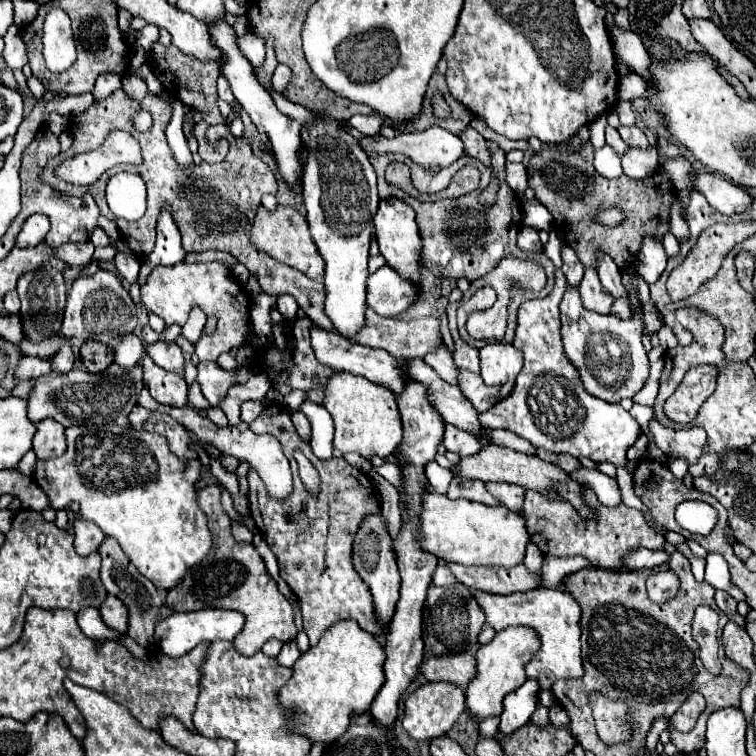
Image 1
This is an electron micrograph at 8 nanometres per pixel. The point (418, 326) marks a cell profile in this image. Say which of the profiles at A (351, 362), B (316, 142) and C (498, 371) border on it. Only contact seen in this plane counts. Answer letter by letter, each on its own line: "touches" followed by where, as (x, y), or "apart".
A: touches (376, 347)
B: touches (364, 323)
C: apart

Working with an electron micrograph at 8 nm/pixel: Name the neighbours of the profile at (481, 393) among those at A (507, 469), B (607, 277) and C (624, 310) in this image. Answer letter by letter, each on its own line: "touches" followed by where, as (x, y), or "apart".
A: apart
B: apart
C: apart

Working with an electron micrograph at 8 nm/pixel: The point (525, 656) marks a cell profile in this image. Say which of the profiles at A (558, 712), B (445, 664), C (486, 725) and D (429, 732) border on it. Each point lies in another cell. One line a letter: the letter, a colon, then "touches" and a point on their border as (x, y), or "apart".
A: apart
B: touches (476, 671)
C: touches (487, 717)
D: touches (464, 703)

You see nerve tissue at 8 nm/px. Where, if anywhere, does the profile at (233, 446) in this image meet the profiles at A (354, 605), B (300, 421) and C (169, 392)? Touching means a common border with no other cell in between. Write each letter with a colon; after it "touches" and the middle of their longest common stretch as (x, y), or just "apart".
A: touches (285, 457)
B: apart
C: touches (161, 402)

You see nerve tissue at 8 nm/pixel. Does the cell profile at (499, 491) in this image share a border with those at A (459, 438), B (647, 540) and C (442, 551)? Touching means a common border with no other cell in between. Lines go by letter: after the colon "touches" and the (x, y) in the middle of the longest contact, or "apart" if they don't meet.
A: apart
B: touches (523, 500)
C: touches (509, 508)

